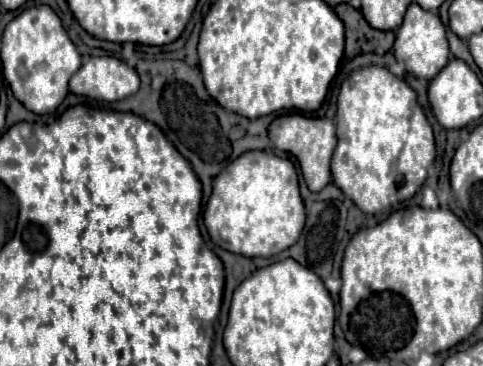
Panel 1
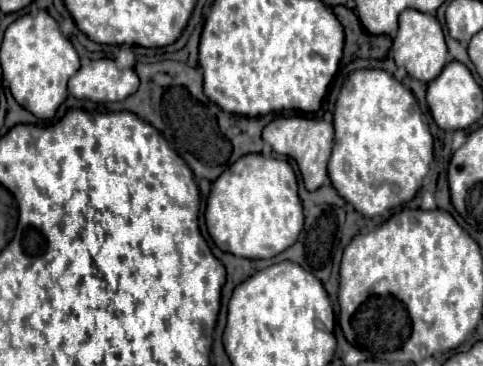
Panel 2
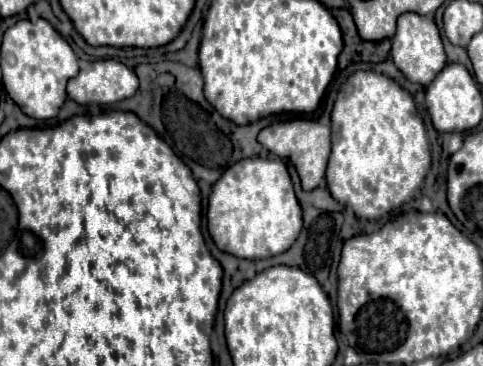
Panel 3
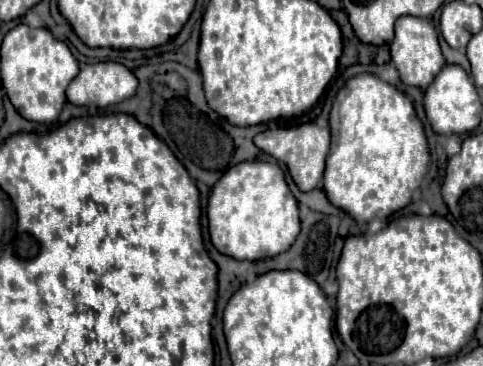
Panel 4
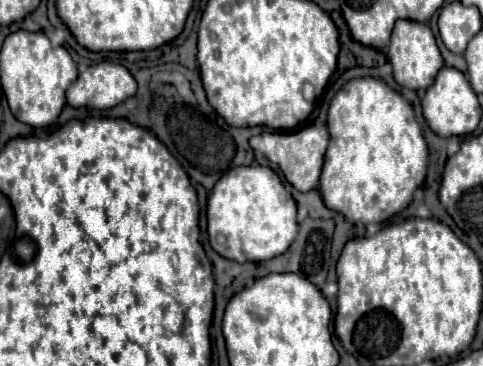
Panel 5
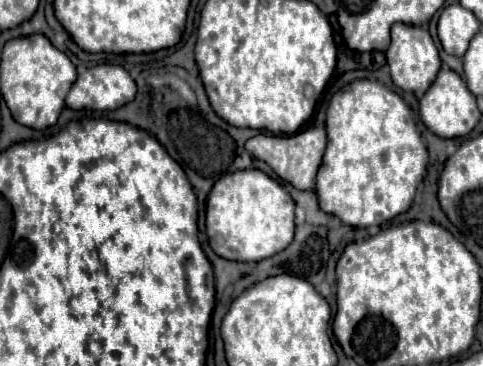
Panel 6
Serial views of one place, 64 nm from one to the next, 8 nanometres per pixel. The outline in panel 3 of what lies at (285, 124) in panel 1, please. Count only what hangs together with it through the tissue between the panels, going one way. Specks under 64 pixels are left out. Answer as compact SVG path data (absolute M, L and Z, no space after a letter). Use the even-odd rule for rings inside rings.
M314 120L274 122L258 134L258 142L264 148L268 148L272 154L286 158L294 164L304 190L314 190L324 180L324 172L326 172L326 164L330 156L330 128L328 126L322 126L320 122L314 122Z

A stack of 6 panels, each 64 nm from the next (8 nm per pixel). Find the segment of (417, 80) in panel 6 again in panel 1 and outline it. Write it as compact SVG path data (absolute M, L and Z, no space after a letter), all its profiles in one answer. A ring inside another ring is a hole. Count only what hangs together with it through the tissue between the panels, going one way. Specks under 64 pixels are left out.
M410 4L404 22L396 32L396 42L394 42L394 58L406 64L406 70L414 74L416 78L426 78L432 80L448 62L450 50L448 50L448 40L446 40L446 30L434 12L422 10L418 4Z

